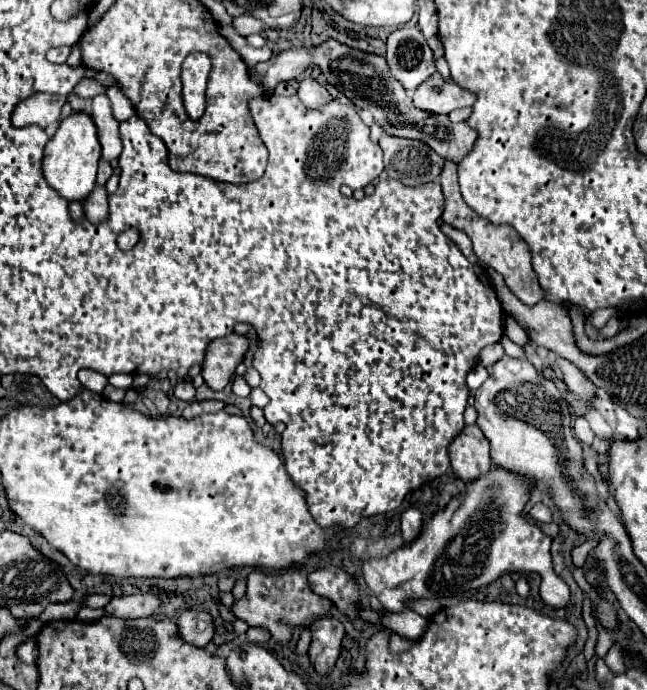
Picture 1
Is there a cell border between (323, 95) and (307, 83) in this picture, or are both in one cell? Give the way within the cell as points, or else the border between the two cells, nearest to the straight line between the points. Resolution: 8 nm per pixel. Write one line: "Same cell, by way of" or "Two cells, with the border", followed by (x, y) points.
Same cell, by way of (314, 92)

